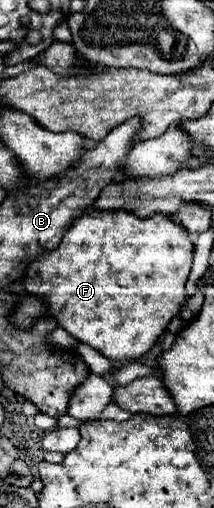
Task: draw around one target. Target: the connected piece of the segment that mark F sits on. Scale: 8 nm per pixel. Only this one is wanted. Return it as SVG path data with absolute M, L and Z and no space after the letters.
M91 209L89 213L81 215L79 219L75 219L71 223L71 227L67 229L67 233L63 235L61 243L57 249L53 251L43 251L41 255L37 255L35 261L31 261L27 265L27 271L25 271L25 289L27 293L33 293L33 295L41 295L47 303L49 303L49 311L47 315L53 315L59 325L63 329L67 329L75 339L79 339L81 343L87 343L91 345L93 349L101 351L105 357L111 357L111 361L125 361L125 359L137 359L141 357L143 353L147 353L151 349L151 345L157 341L157 337L167 329L169 321L179 313L179 307L185 303L187 299L187 293L185 293L185 283L187 283L187 277L191 273L191 263L193 263L193 253L195 253L195 245L191 243L191 237L189 233L185 231L185 227L181 227L179 223L175 223L173 219L169 219L167 215L151 215L147 219L141 219L137 217L135 213L131 211L105 211L105 209Z

